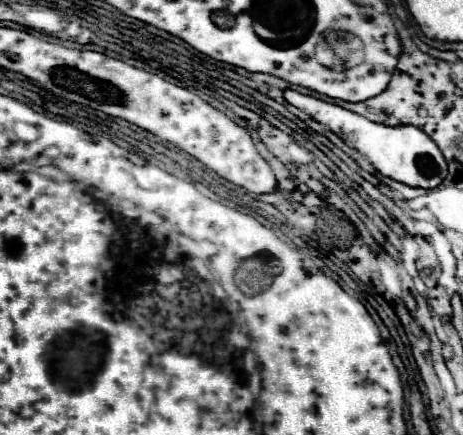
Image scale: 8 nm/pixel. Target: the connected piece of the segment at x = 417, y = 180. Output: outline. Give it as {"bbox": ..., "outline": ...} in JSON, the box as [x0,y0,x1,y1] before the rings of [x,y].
{"bbox":[283,89,447,189],"outline":[[[287,89],[283,93],[285,101],[303,109],[305,113],[309,113],[315,121],[327,125],[335,135],[339,135],[349,147],[357,149],[361,155],[365,155],[369,159],[369,163],[385,177],[391,177],[395,181],[401,181],[405,185],[411,187],[423,187],[423,189],[435,189],[443,183],[445,175],[447,175],[447,163],[439,151],[439,147],[417,127],[413,125],[397,125],[397,127],[389,127],[389,125],[379,125],[373,123],[369,119],[365,119],[363,115],[357,115],[353,111],[347,111],[339,105],[333,103],[325,103],[321,99],[315,99],[311,95],[303,95],[297,93],[293,89]]]}

